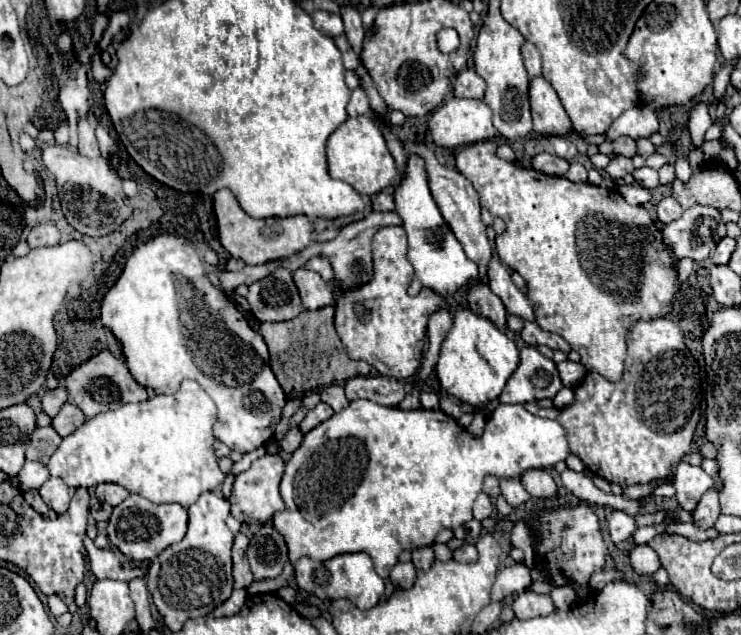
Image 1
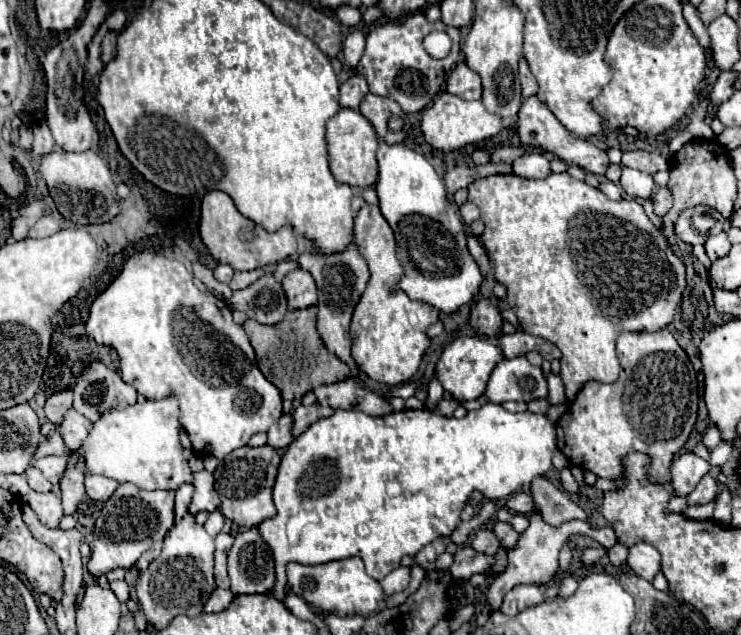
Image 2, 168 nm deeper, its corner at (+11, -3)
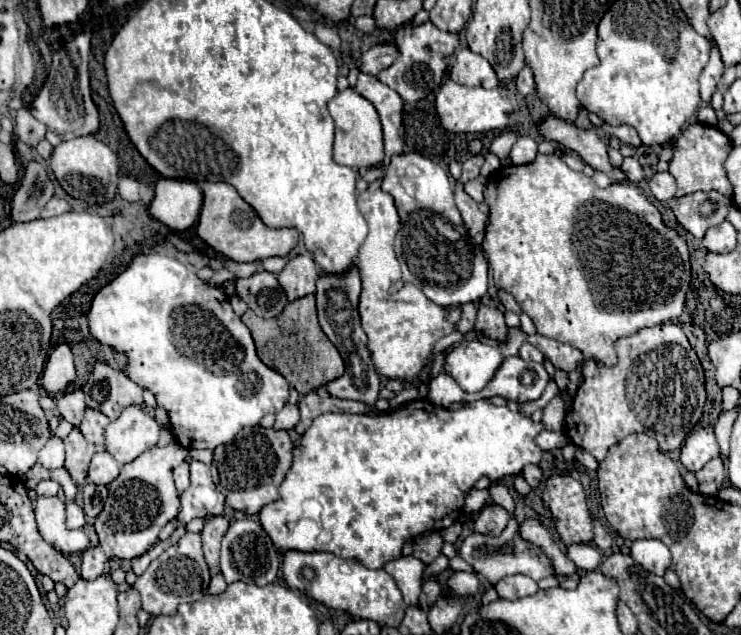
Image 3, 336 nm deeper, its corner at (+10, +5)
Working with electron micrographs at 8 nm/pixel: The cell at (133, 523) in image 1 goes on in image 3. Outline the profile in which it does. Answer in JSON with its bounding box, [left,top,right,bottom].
[80,442,188,580]

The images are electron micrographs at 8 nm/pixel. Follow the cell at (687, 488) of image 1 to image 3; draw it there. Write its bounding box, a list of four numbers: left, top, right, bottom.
[680,426,720,472]

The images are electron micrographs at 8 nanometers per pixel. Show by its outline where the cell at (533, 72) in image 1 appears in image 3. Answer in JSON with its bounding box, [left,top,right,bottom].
[516,66,534,96]

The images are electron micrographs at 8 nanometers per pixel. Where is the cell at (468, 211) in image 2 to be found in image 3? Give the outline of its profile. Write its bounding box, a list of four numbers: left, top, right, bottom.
[464,176,488,202]

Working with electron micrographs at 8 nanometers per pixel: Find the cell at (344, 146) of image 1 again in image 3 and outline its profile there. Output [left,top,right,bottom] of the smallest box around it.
[328,88,384,168]

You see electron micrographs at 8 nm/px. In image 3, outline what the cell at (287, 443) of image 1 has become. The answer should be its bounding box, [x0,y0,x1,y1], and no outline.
[274,404,300,430]

